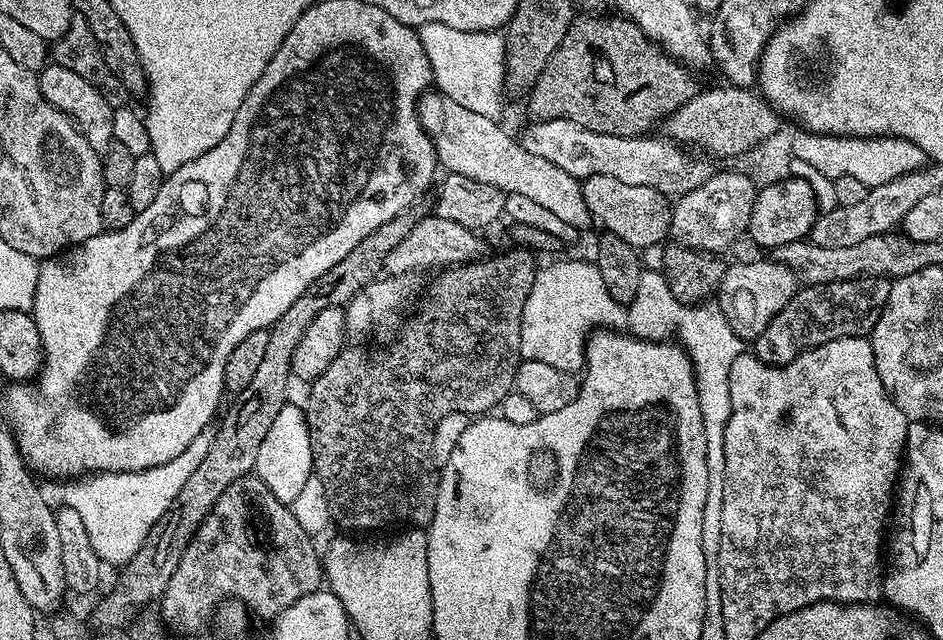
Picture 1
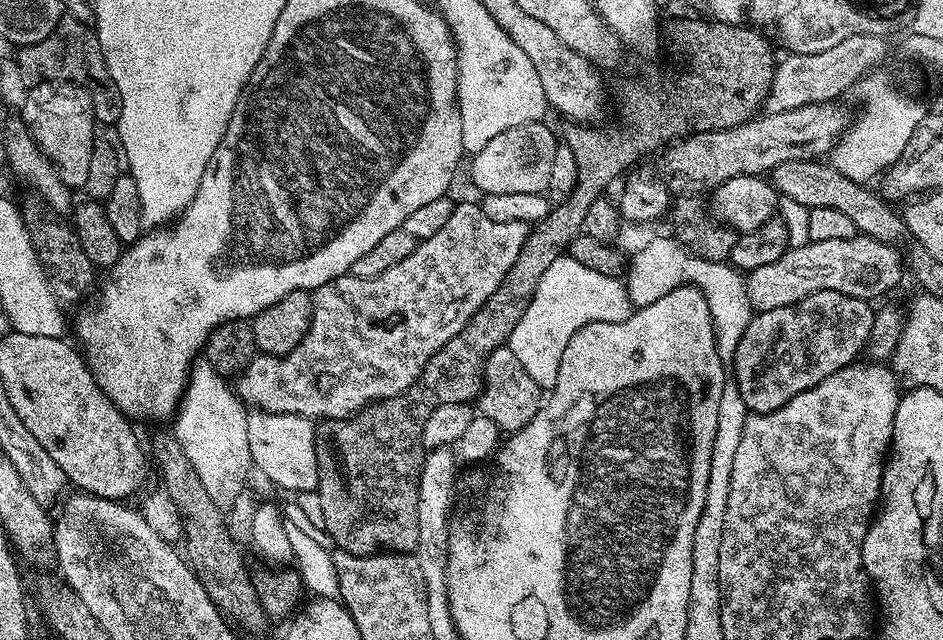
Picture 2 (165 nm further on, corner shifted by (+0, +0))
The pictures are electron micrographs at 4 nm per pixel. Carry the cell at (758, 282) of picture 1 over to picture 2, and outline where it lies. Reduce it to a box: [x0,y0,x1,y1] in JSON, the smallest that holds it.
[747,234,905,312]

